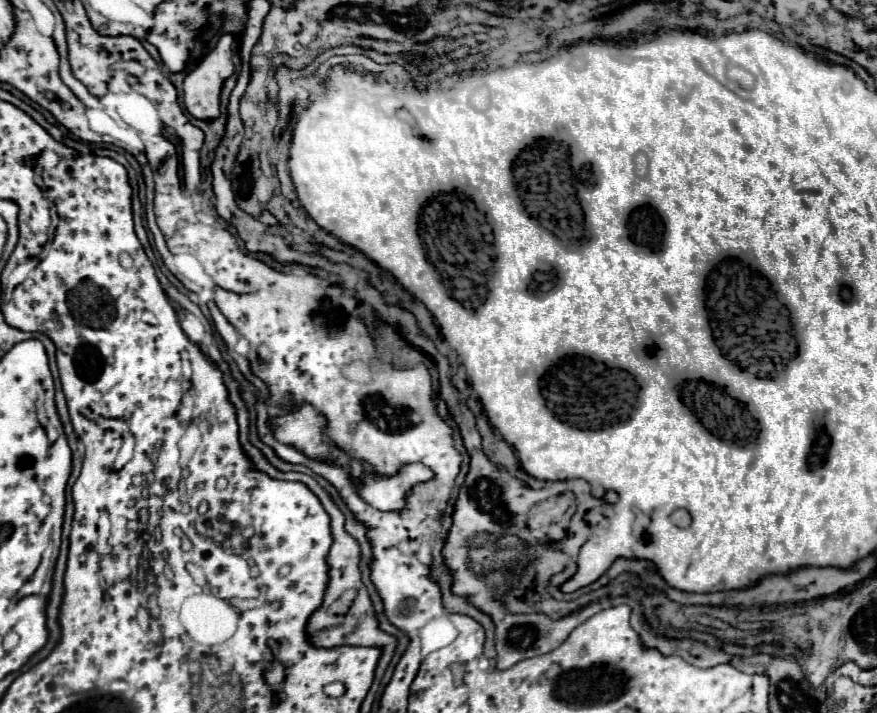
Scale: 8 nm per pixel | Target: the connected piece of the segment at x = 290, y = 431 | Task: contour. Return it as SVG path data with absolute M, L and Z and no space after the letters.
M301 406L289 414L289 418L273 418L271 426L277 426L277 440L297 446L309 458L329 458L329 446L323 442L325 434L321 434L321 426L325 426L325 418L317 418L317 410L313 406Z

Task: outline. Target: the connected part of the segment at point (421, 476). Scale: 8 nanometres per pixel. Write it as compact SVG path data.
M409 464L405 466L405 470L399 470L395 476L391 478L375 478L373 472L365 470L365 478L361 478L361 498L371 504L373 508L377 510L391 510L391 512L401 512L405 510L405 504L407 504L407 494L417 486L417 484L423 484L423 482L429 482L433 480L435 474L423 466L423 464Z

